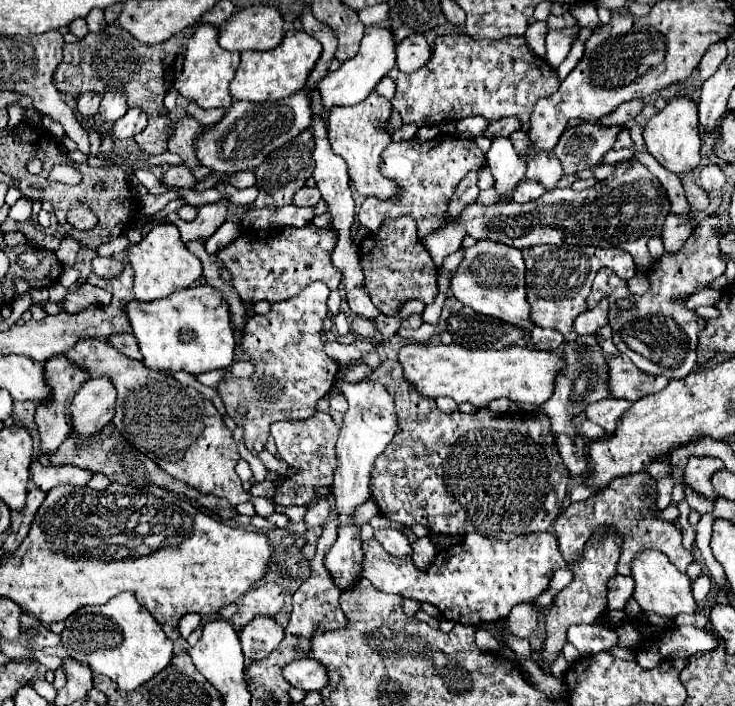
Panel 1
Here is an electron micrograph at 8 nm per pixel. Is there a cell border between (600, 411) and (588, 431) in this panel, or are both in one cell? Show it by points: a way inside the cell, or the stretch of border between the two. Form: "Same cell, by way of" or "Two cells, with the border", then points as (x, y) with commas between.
Two cells, with the border (584, 418), (588, 418), (590, 421), (593, 421), (594, 423), (600, 425), (600, 427), (603, 427), (607, 434)

